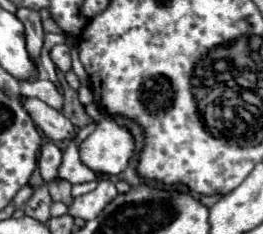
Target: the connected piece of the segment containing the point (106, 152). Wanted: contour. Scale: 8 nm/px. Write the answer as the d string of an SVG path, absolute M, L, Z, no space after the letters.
M98 103L88 105L86 113L96 121L96 131L78 147L82 163L104 175L120 175L134 155L132 133L118 125Z

